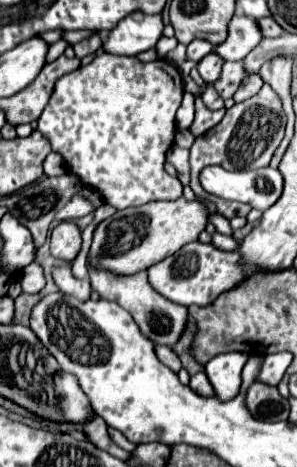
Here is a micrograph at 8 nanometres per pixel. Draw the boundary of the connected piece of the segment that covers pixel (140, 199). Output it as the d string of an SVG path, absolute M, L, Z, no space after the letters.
M98 54L88 66L60 76L48 106L38 118L36 130L48 138L54 152L62 154L66 170L76 174L82 186L98 190L100 198L124 210L130 206L142 206L152 200L176 200L182 196L182 184L164 170L166 152L174 144L176 134L176 110L180 108L184 84L180 70L164 58L154 62L140 62L138 58L124 58L112 54Z

